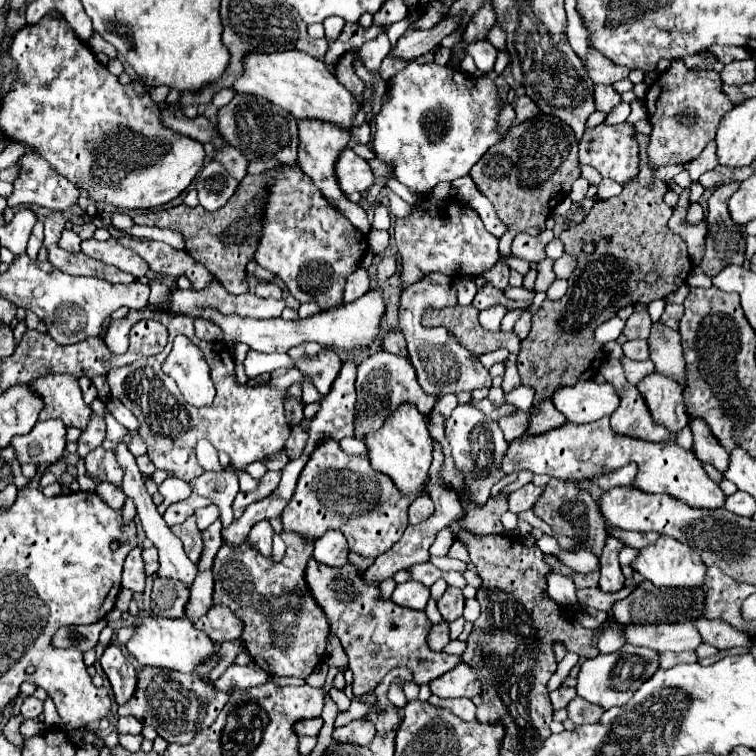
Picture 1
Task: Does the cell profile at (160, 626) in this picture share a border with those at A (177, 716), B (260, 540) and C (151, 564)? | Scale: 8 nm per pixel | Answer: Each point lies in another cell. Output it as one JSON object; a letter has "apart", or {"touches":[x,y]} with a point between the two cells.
{"A":{"touches":[168,669]},"B":"apart","C":"apart"}

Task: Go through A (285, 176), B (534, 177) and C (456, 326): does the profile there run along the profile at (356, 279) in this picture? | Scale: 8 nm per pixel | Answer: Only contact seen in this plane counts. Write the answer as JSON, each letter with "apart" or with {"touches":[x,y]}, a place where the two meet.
{"A":{"touches":[345,284]},"B":"apart","C":"apart"}

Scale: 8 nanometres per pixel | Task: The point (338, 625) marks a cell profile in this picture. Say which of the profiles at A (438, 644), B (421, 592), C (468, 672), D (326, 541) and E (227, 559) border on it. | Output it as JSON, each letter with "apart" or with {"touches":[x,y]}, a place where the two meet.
{"A":{"touches":[428,645]},"B":{"touches":[404,606]},"C":{"touches":[445,672]},"D":{"touches":[328,565]},"E":{"touches":[314,597]}}

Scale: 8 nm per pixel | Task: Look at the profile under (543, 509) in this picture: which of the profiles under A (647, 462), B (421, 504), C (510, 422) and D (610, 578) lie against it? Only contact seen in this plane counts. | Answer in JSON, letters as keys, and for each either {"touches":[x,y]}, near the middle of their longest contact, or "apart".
{"A":{"touches":[567,480]},"B":"apart","C":"apart","D":{"touches":[603,546]}}

